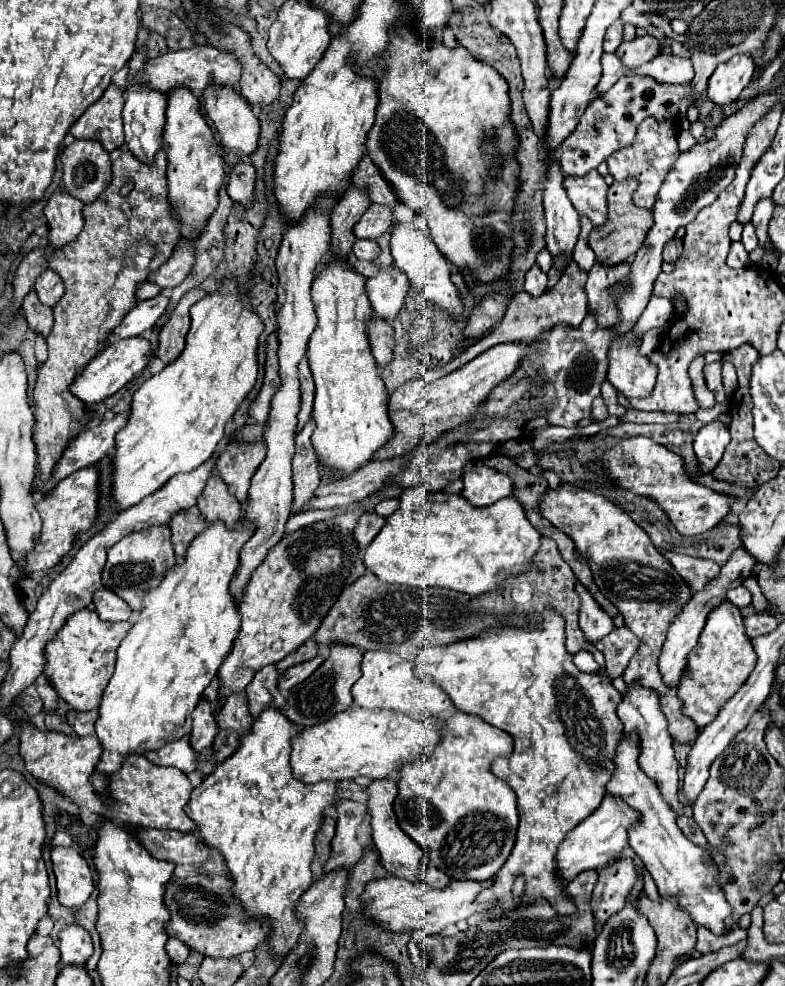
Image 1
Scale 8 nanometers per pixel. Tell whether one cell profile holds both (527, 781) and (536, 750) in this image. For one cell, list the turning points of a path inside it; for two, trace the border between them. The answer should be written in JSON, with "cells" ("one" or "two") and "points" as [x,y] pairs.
{"cells":"one","points":[[533,771]]}

